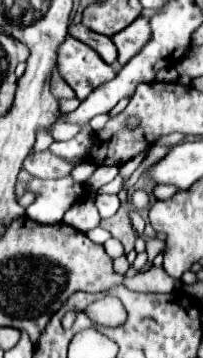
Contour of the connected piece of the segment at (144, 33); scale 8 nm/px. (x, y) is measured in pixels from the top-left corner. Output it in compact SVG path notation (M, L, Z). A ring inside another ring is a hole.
M137 17L127 29L113 35L111 39L119 49L117 63L123 67L131 57L135 57L145 47L145 43L149 43L149 37L151 37L151 29L147 17Z

